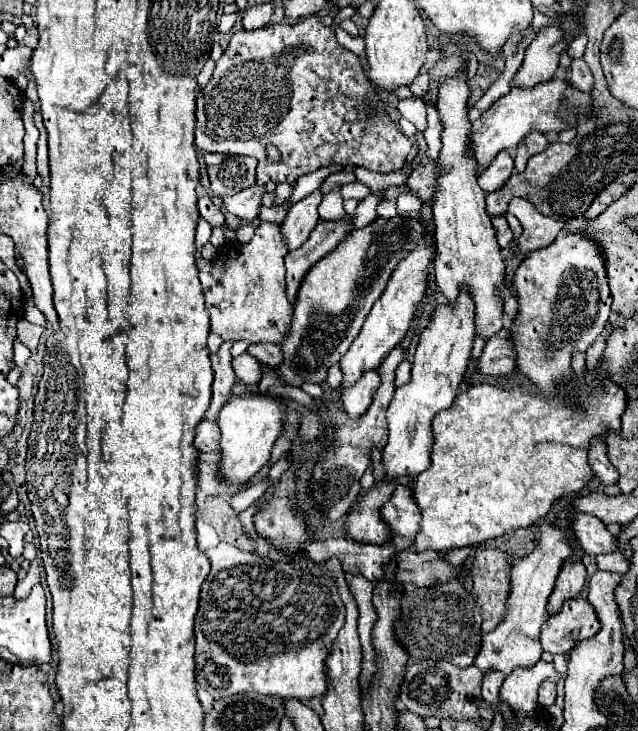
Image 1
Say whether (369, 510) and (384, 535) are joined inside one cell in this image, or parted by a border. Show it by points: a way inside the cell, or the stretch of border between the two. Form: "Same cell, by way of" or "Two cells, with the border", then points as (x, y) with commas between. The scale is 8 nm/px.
Same cell, by way of (372, 523)

